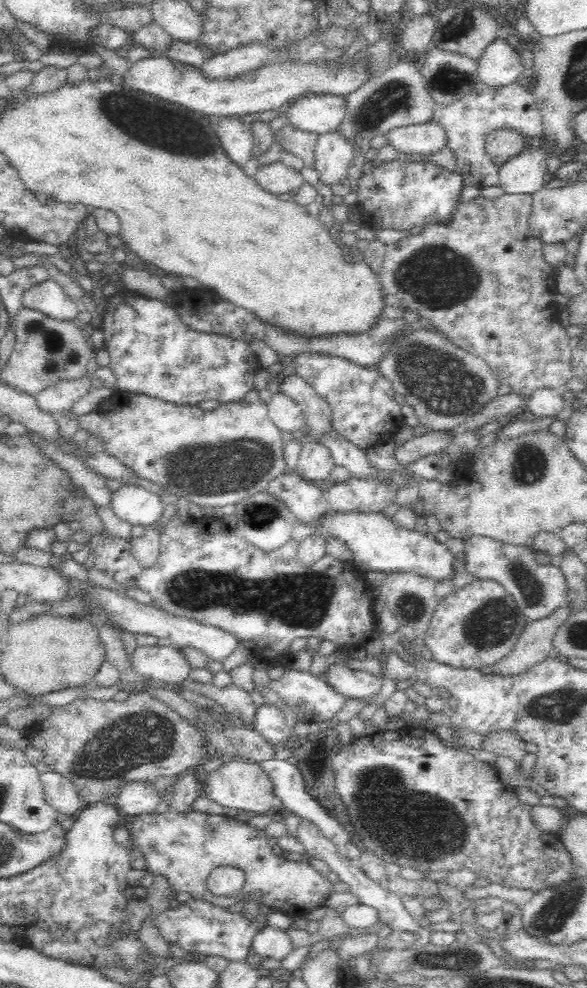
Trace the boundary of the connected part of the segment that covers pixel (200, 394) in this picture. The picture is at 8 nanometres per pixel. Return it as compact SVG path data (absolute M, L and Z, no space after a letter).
M128 288L117 290L107 297L99 327L109 352L107 367L116 376L119 392L146 395L177 405L198 405L201 400L216 400L223 405L242 401L254 389L255 373L261 369L259 358L244 339L224 332L192 328L174 305Z

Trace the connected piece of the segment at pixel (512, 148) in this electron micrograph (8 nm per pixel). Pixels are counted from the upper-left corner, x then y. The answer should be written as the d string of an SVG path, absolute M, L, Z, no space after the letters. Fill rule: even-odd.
M508 127L490 130L484 136L484 152L498 166L522 151L526 144L527 139L520 132Z

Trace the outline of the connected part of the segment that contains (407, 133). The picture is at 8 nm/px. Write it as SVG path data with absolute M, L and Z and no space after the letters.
M432 120L423 124L401 127L388 135L390 145L397 152L406 155L430 155L442 150L448 144L448 131L444 126Z

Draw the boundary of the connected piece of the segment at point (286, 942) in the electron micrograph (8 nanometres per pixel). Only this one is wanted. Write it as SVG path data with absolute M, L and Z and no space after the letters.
M268 925L255 936L253 956L260 958L275 958L283 960L294 950L292 937L277 927Z

